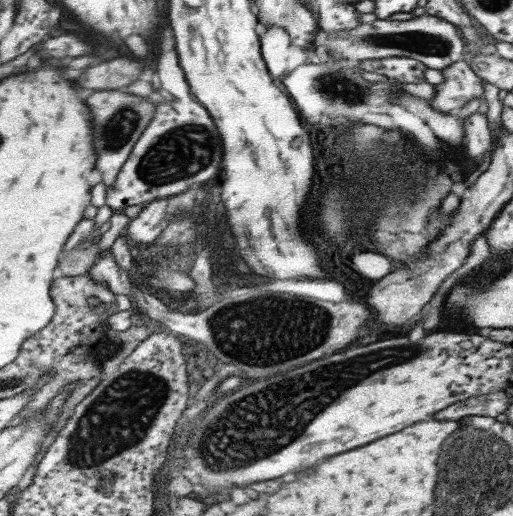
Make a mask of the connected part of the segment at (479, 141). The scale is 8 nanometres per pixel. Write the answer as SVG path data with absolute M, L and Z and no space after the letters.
M472 113L461 123L463 127L464 148L468 157L480 159L481 155L494 144L491 142L486 117L480 113Z

